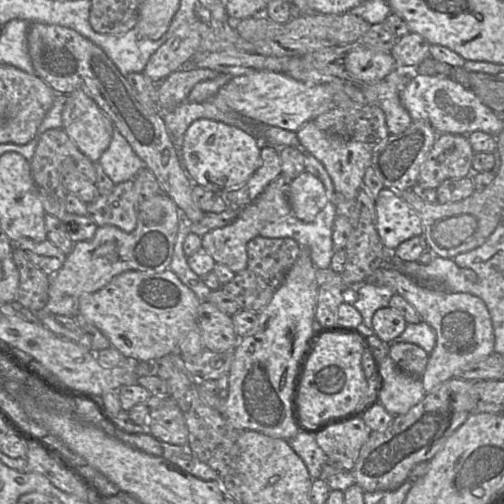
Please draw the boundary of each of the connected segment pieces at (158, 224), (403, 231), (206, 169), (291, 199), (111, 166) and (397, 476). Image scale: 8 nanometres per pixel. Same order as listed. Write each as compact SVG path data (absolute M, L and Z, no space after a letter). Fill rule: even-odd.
M160 192L143 204L132 231L113 225L98 227L91 239L74 244L59 270L49 273L49 298L61 299L64 295L79 298L96 292L114 277L129 270L159 272L169 269L182 219L175 202Z
M384 188L375 197L376 229L384 246L393 251L399 244L421 236L419 217L393 190Z
M212 119L192 122L183 135L179 157L190 180L214 192L236 187L258 168L264 143L235 126Z
M306 171L292 179L286 197L291 213L304 222L312 222L329 201L323 182Z
M116 130L98 163L115 184L134 179L144 168L144 162L132 150L128 141Z
M451 378L448 381L446 381L445 383L443 383L442 385L440 385L439 387L433 389L431 392L428 392L425 397L415 406L413 406L411 409L409 409L405 414L401 414L401 415L397 415L394 417L394 419L392 420L392 422L386 427L386 429L382 430L382 431L378 431L378 432L372 432L371 435L369 436L369 438L366 440L366 442L364 443L364 445L362 446L358 459L352 469L352 474L355 478L355 482L359 485L359 487L364 491L364 492L373 492L373 491L392 491L392 490L396 490L397 488L399 488L404 482L406 482L409 479L410 473L412 471L412 469L419 463L424 462L424 461L429 461L430 459L432 459L435 454L440 451L443 446L445 445L446 441L448 440L448 438L466 421L466 419L469 417L469 415L471 415L468 411L466 411L466 393L468 391L468 389L472 386L472 384L475 381L487 381L487 380L465 380L465 379L460 379L460 378Z

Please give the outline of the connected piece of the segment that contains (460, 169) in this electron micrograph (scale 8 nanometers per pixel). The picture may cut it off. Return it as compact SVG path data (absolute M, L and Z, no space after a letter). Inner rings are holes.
M441 133L420 169L417 184L436 189L451 178L464 178L473 173L475 154L468 134Z

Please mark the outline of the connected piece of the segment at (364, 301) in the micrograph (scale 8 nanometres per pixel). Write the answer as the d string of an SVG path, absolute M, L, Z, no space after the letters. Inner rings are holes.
M362 283L357 288L358 297L352 304L363 318L363 329L371 332L371 321L374 313L384 307L388 307L391 297L396 294L390 287Z

